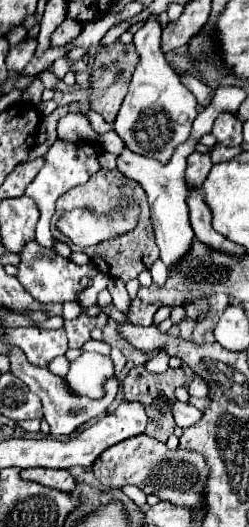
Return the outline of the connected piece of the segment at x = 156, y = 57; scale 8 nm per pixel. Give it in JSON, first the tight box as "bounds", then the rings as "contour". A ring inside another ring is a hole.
{"bounds":[113,16,197,164],"contour":[[[151,16],[145,26],[135,32],[133,44],[139,54],[139,64],[133,72],[133,80],[129,92],[121,104],[113,130],[121,136],[123,144],[141,156],[149,156],[167,164],[173,150],[189,138],[189,128],[193,124],[193,116],[197,116],[197,100],[183,86],[181,78],[167,64],[165,54],[161,52],[161,26],[157,16]]]}

